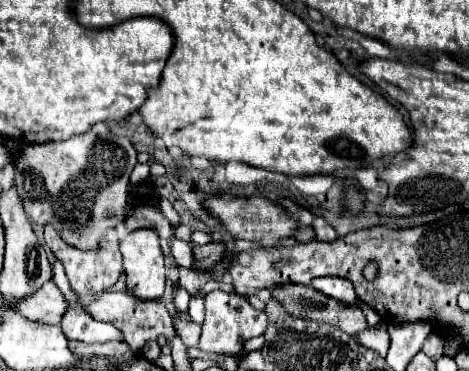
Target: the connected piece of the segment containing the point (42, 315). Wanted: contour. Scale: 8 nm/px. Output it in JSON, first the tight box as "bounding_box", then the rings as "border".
{"bounding_box":[17,282,65,324],"border":[[[47,282],[41,290],[29,294],[29,298],[21,298],[21,302],[17,302],[17,312],[35,322],[59,324],[65,312],[63,304],[65,302],[59,288],[53,282]]]}

